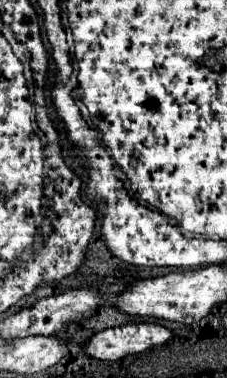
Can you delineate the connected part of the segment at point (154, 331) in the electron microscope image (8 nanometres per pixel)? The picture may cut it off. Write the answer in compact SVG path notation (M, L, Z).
M126 323L122 327L112 327L112 329L104 329L96 335L92 335L92 339L86 343L84 351L96 359L104 359L104 361L118 361L126 355L136 355L142 351L148 351L152 347L164 345L166 341L172 339L172 331L168 327L162 327L158 323Z

